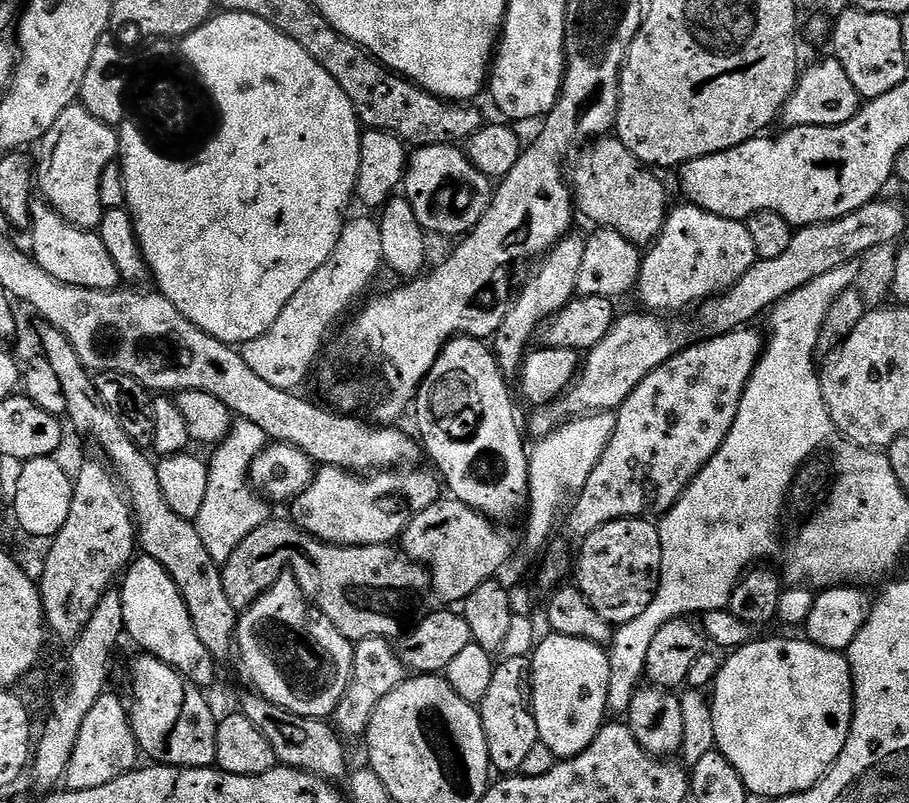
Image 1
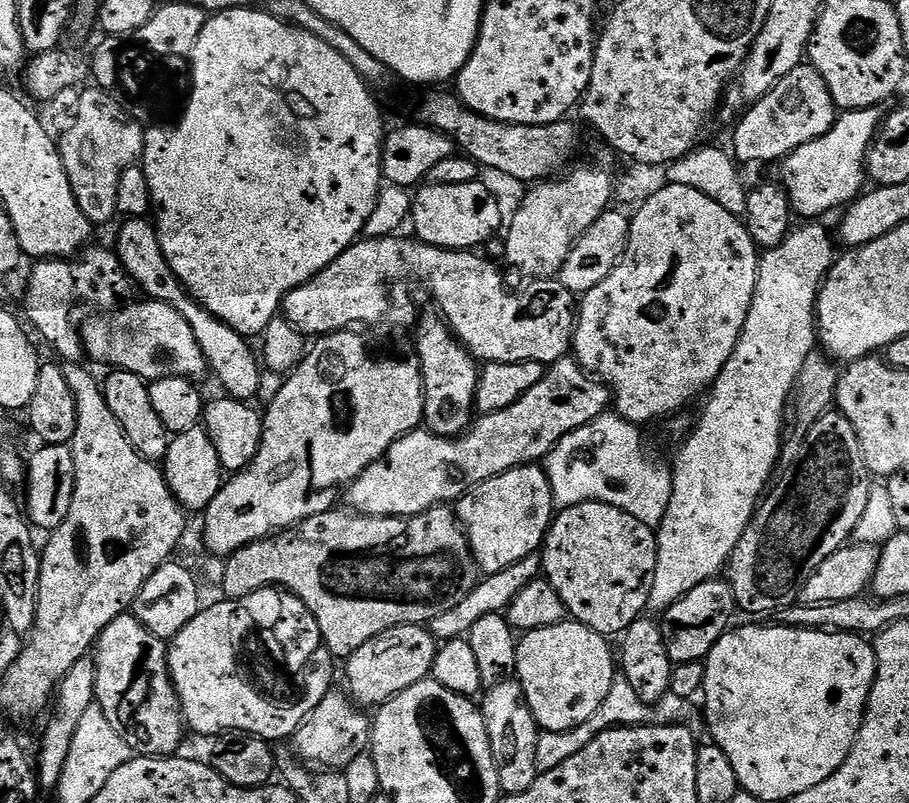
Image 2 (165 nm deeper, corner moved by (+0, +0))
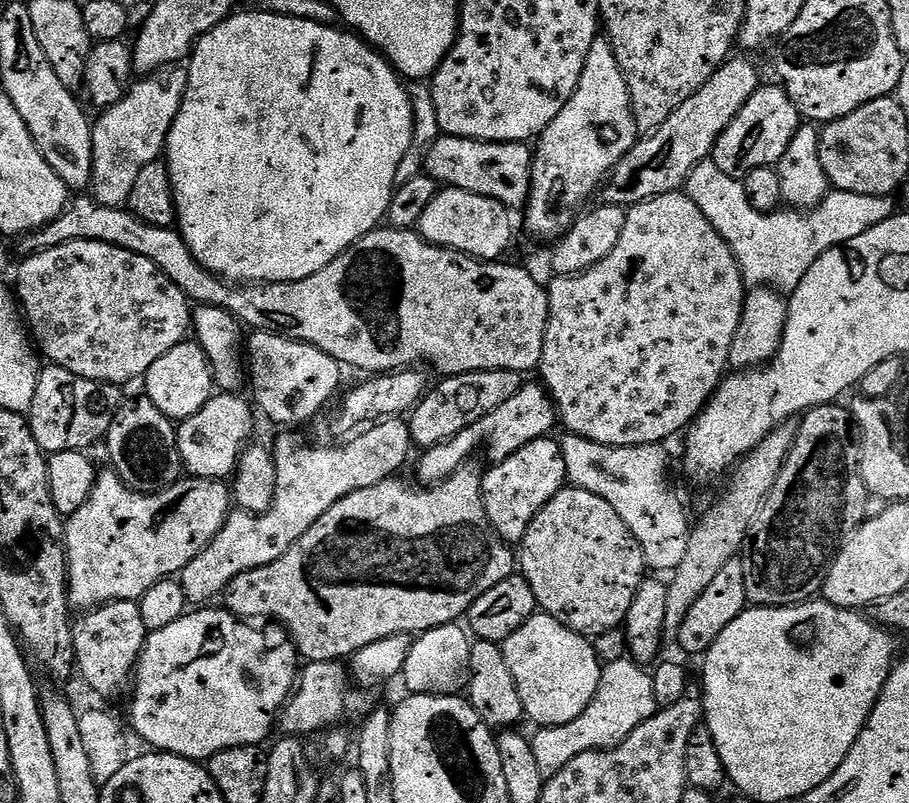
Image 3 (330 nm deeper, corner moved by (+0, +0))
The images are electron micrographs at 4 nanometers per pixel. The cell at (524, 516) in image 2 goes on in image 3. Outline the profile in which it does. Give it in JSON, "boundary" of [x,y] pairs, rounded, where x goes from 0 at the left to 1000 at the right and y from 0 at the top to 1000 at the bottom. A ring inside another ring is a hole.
{"boundary":[[[606,542],[592,545],[574,555],[570,565],[561,565],[561,570],[545,574],[543,580],[532,589],[530,615],[535,640],[543,660],[553,672],[559,674],[560,679],[571,679],[583,650],[587,650],[592,635],[596,635],[596,630],[601,630],[601,625],[605,625],[609,615],[623,606],[623,570],[616,559],[616,548],[607,547]]]}

